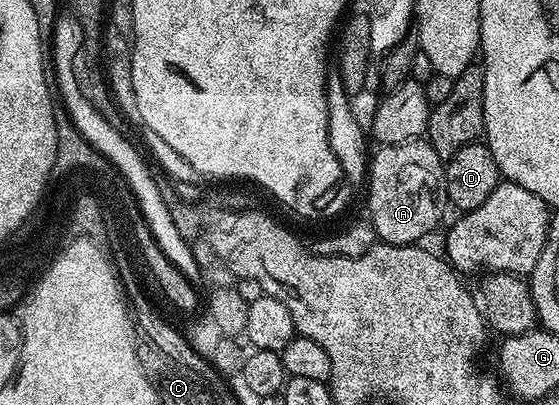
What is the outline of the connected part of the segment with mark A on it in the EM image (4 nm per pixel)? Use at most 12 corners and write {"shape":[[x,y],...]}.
{"shape":[[427,139],[371,153],[367,219],[385,244],[440,220],[445,161]]}

